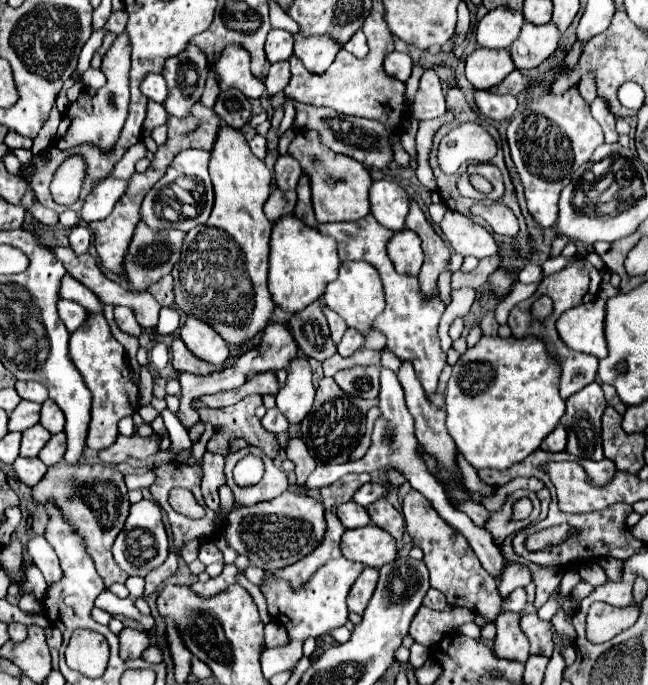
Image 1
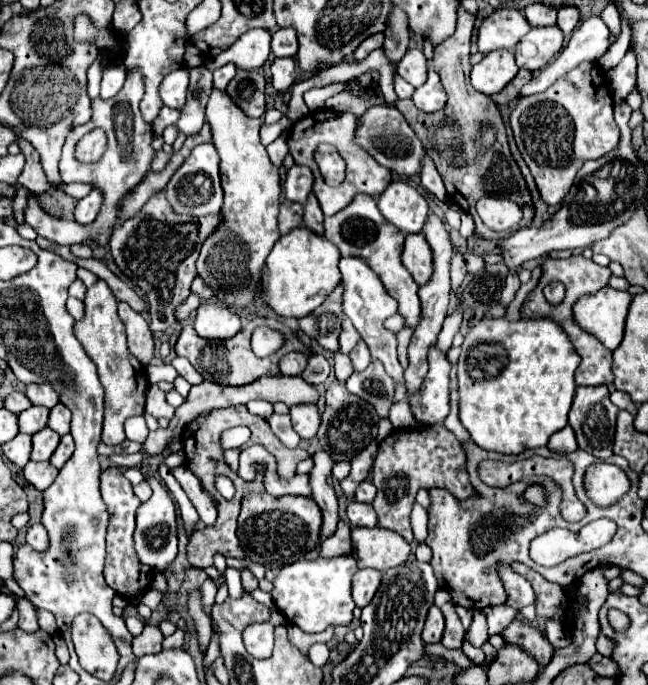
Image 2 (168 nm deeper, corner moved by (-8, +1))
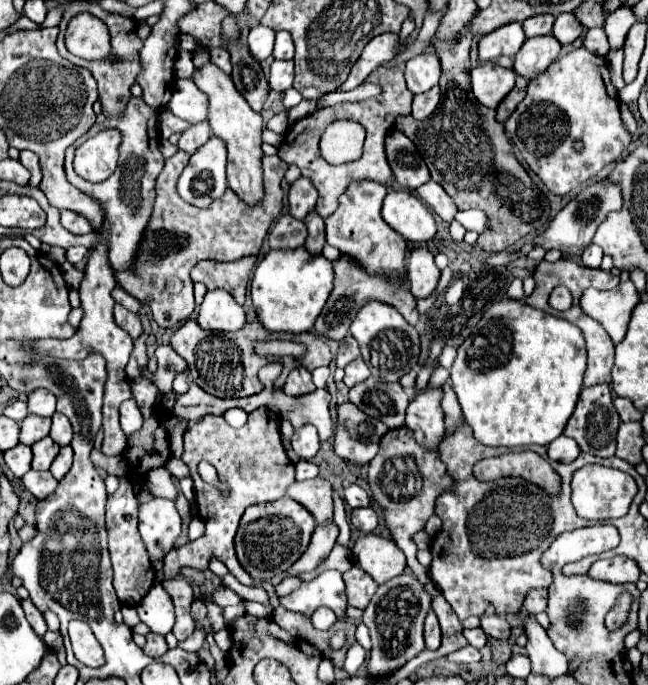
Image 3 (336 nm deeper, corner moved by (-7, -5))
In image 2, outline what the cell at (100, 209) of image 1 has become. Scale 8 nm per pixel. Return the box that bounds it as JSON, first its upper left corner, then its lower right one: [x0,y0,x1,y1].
[75,189,103,225]

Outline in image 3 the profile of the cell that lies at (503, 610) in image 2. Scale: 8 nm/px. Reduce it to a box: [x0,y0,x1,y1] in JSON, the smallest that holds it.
[464,627,488,649]

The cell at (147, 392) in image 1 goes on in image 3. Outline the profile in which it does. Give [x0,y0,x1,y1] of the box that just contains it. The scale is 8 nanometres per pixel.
[114,305,142,339]

